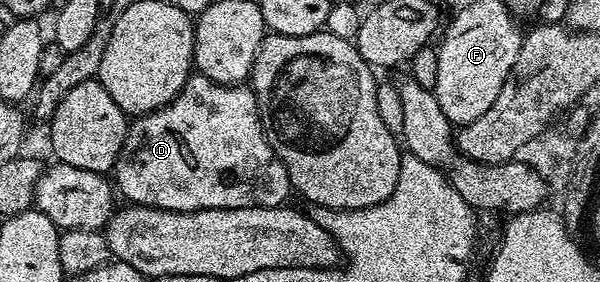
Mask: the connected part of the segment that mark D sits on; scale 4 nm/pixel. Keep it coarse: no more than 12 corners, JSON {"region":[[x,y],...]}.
{"region":[[191,74],[137,116],[123,200],[165,211],[292,195],[253,90]]}

